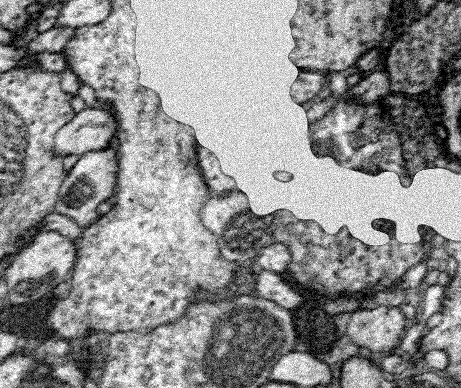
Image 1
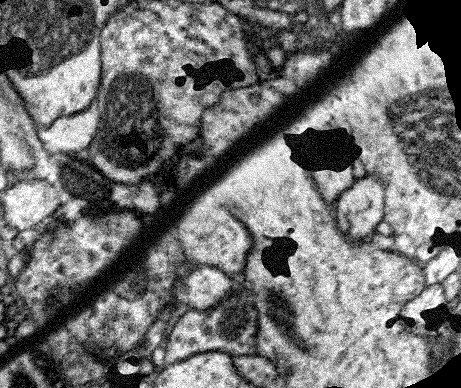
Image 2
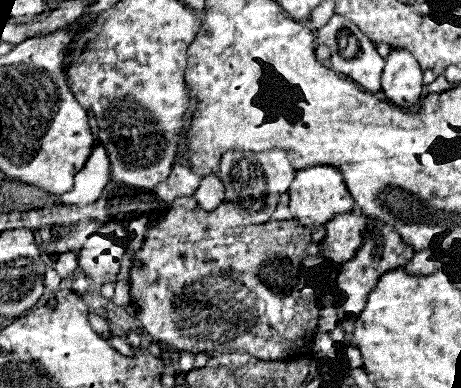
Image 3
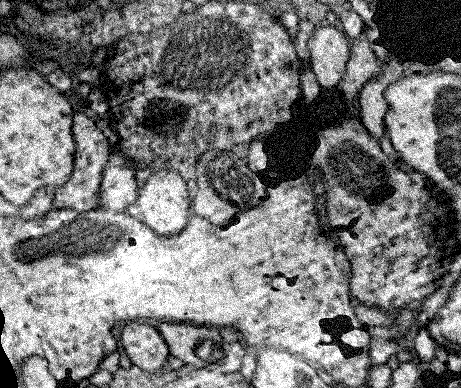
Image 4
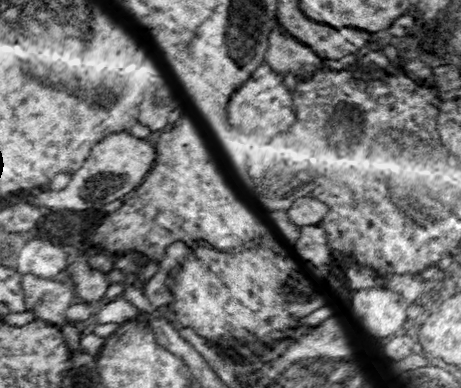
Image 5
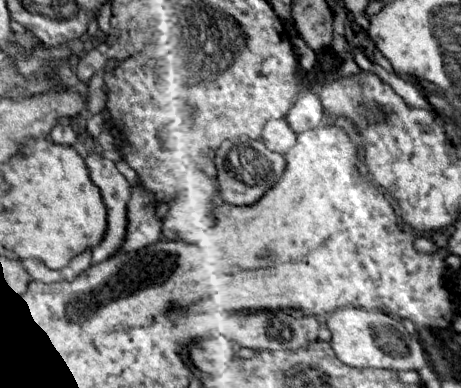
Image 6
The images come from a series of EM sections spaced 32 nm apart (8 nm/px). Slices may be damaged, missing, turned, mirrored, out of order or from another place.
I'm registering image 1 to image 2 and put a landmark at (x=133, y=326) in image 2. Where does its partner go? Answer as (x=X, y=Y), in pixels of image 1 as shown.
(x=344, y=121)

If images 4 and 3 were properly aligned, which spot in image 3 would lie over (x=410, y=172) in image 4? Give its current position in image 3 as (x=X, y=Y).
(x=87, y=107)

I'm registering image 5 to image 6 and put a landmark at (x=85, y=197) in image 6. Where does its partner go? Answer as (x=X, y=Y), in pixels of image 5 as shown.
(x=338, y=14)

